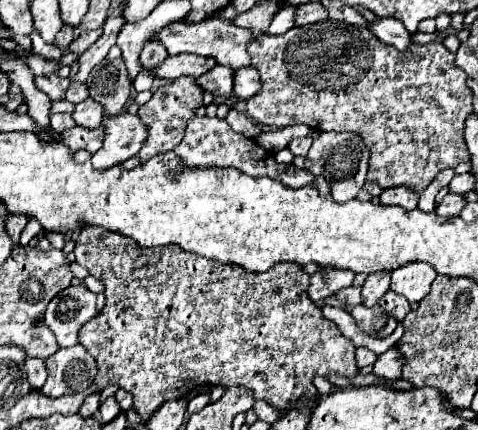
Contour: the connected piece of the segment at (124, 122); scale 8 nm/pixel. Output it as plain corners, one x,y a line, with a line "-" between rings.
121,113
115,117
105,117
103,121
105,141
103,147
93,155
93,169
105,171
113,165
121,165
129,157
137,155
143,141
147,139
147,127
137,115

